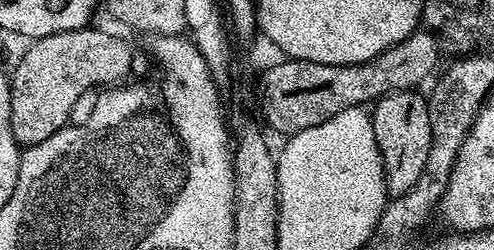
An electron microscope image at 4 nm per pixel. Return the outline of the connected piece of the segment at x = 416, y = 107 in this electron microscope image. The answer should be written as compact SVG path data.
M417 90L388 94L372 103L371 117L375 144L379 144L385 169L386 191L393 196L411 192L411 188L415 188L419 176L423 176L427 168L427 156L431 152L433 143L431 116L426 95Z

